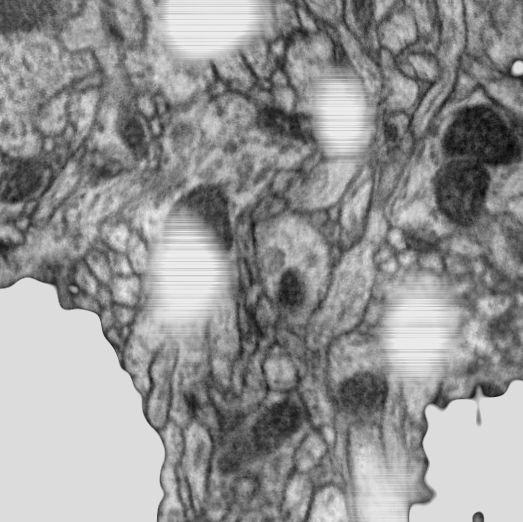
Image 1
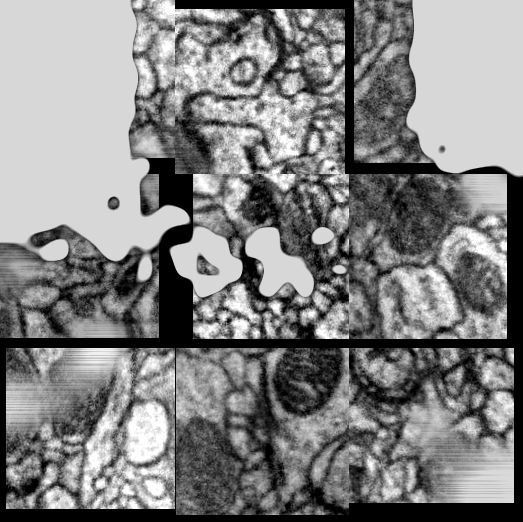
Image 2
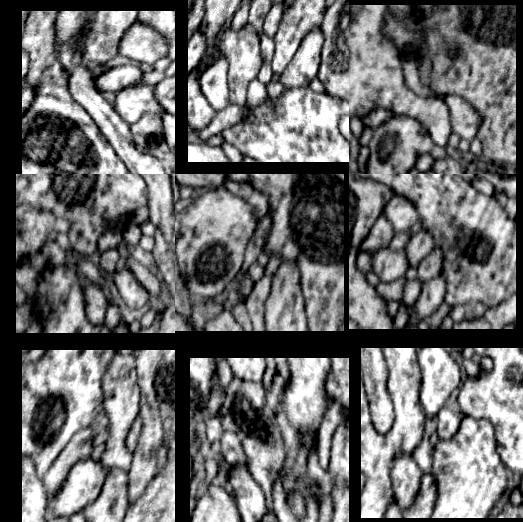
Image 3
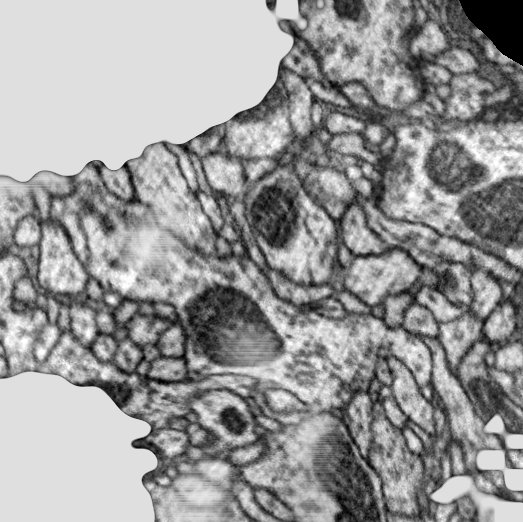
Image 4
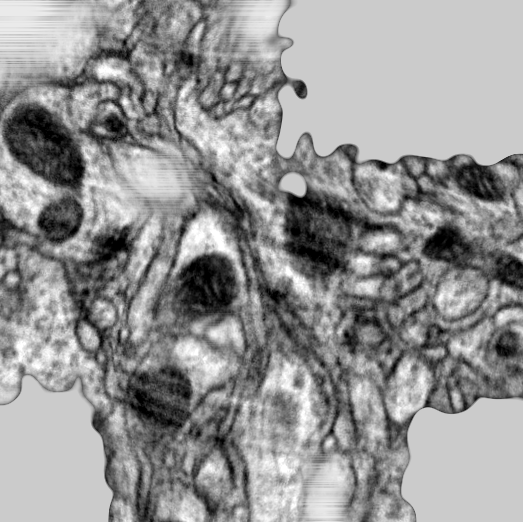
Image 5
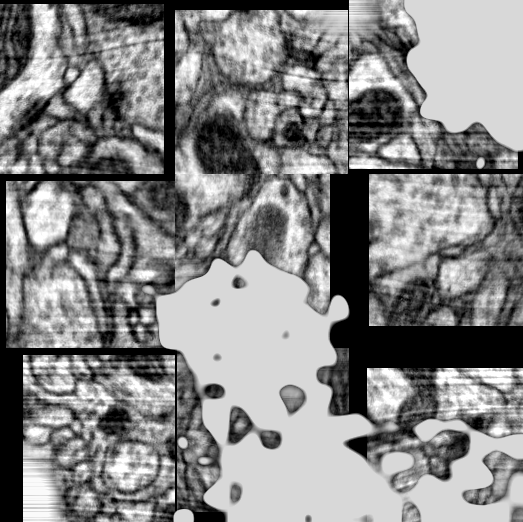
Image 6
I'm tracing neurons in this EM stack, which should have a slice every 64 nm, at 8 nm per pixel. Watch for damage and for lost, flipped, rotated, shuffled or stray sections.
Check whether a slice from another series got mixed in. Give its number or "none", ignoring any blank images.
2

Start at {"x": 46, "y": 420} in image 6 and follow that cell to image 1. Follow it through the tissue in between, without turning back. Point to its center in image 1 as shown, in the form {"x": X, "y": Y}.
{"x": 114, "y": 234}

